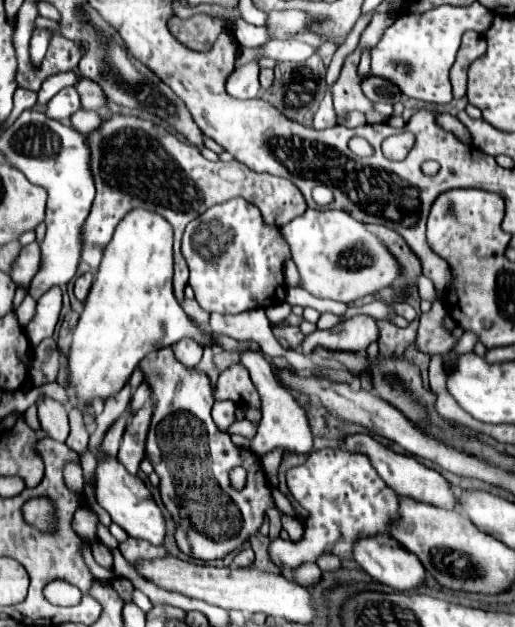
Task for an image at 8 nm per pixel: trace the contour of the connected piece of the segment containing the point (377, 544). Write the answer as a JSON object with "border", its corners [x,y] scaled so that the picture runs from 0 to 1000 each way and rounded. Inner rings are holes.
{"border":[[[759,855],[709,858],[709,864],[693,868],[693,900],[724,925],[771,944],[806,941],[825,928],[825,906],[814,890]]]}

